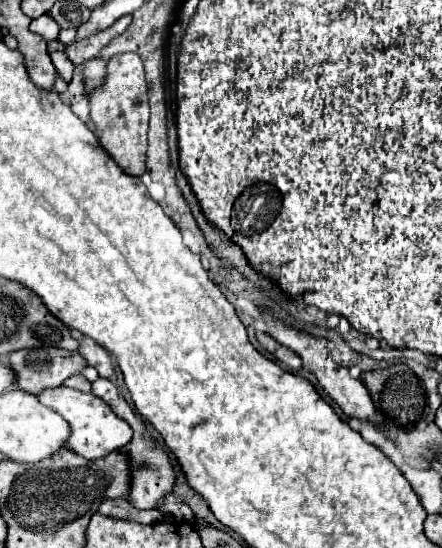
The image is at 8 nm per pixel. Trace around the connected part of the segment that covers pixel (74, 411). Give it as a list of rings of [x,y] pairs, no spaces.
[[[58,386],[58,388],[42,390],[38,394],[38,400],[44,406],[56,410],[70,424],[72,434],[70,434],[70,438],[66,442],[66,448],[80,454],[80,456],[84,456],[84,458],[88,458],[88,460],[104,458],[106,454],[114,452],[116,448],[126,446],[132,440],[132,428],[128,426],[128,422],[118,418],[106,406],[106,402],[100,400],[98,396],[94,396],[94,394],[84,394],[84,392],[68,388],[68,386]]]

